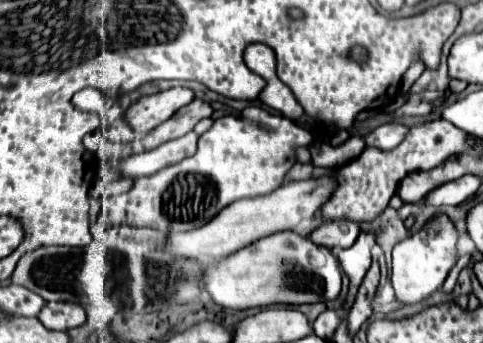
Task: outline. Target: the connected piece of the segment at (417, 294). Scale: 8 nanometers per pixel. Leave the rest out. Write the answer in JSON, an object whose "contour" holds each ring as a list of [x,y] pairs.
{"contour":[[[438,216],[434,222],[424,226],[420,232],[412,234],[410,238],[394,246],[390,280],[392,280],[398,302],[402,304],[422,302],[444,284],[450,268],[454,266],[456,240],[458,240],[458,234],[452,222],[446,216]]]}

